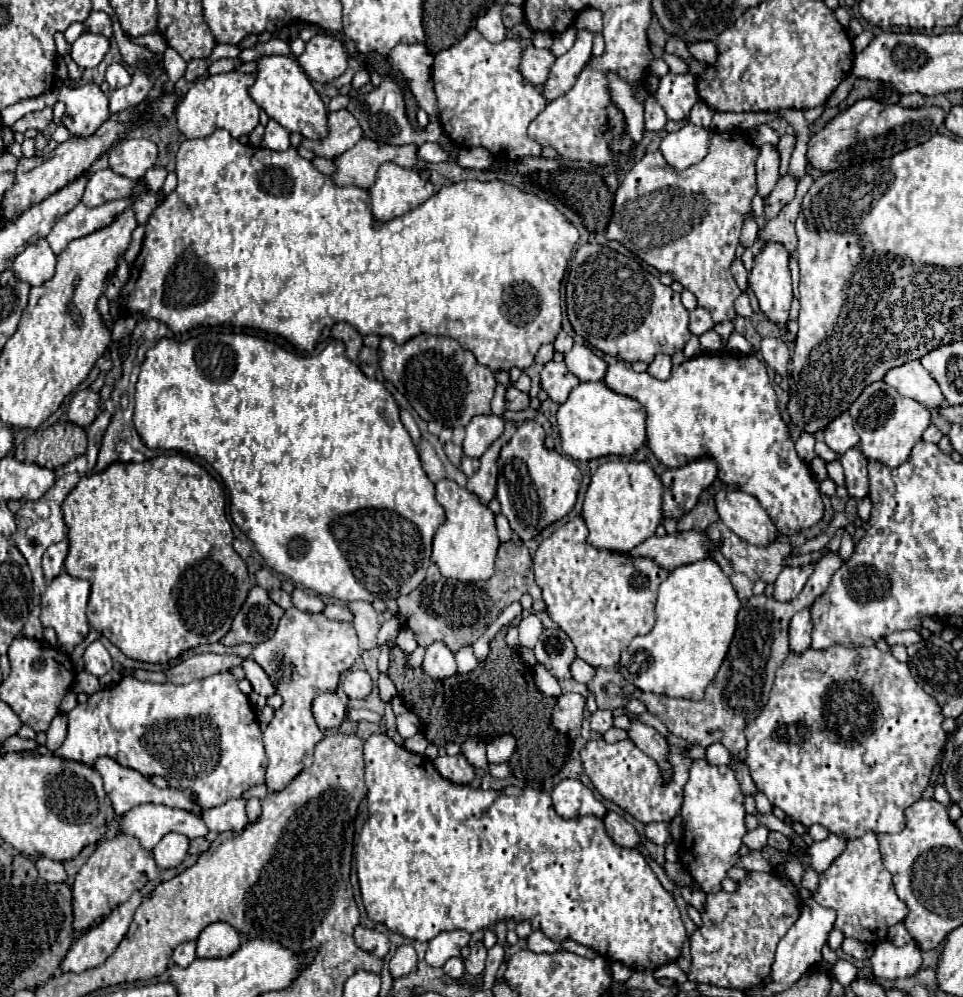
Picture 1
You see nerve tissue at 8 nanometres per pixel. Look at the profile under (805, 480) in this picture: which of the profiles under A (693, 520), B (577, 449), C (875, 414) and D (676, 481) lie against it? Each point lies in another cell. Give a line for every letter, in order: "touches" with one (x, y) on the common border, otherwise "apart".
A: apart
B: touches (635, 400)
C: apart
D: touches (696, 458)

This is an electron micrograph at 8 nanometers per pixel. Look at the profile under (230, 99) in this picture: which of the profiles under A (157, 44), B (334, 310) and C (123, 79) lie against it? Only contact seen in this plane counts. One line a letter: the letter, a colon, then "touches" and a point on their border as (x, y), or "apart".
A: apart
B: touches (213, 132)
C: apart

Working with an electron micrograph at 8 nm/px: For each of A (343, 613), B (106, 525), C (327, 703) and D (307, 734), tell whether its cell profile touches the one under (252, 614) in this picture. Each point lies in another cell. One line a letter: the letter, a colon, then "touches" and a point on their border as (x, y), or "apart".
A: apart
B: touches (237, 613)
C: apart
D: touches (274, 631)

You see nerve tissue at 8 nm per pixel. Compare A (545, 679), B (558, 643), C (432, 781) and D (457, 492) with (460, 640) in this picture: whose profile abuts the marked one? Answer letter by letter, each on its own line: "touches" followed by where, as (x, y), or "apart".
A: apart
B: apart
C: apart
D: touches (462, 580)

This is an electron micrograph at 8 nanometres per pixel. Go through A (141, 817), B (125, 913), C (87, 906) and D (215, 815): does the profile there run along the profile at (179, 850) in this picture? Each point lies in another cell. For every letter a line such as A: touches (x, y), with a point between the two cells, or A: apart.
A: touches (171, 832)
B: apart
C: touches (155, 860)
D: apart

